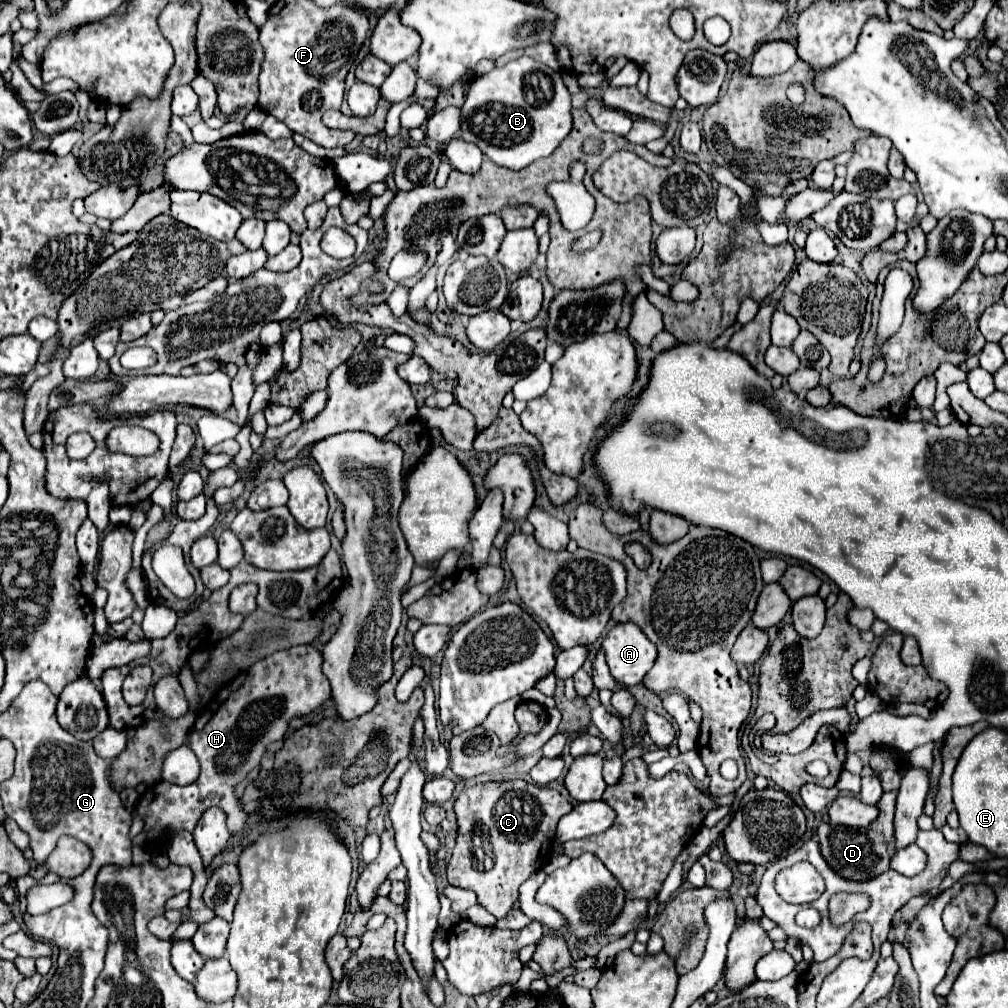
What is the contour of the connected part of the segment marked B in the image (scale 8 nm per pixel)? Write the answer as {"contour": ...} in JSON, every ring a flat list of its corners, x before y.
{"contour":[[523,56,503,68,493,68,469,86,465,104,461,106,459,136,465,142,477,144,495,164,521,170,549,156,569,134,571,126,571,94,561,74]]}

